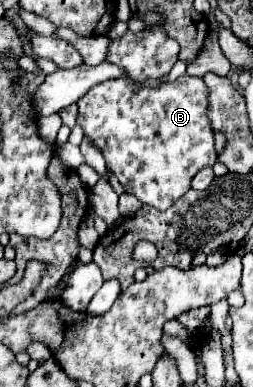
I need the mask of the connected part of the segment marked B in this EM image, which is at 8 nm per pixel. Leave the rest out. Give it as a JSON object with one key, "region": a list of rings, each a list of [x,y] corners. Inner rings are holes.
{"region":[[[185,74],[161,88],[108,80],[95,85],[77,104],[77,124],[99,146],[121,186],[157,210],[167,210],[191,188],[193,176],[203,166],[217,162],[207,118],[207,86],[201,78]]]}

